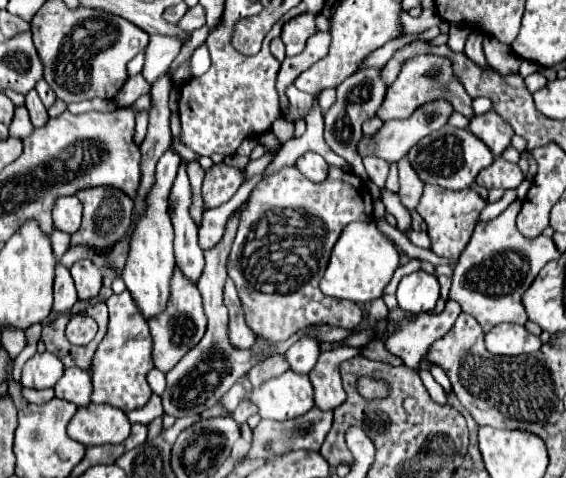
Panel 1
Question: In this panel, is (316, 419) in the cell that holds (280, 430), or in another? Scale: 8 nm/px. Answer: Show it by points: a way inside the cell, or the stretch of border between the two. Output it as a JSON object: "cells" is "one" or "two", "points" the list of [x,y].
{"cells":"one","points":[[299,425]]}

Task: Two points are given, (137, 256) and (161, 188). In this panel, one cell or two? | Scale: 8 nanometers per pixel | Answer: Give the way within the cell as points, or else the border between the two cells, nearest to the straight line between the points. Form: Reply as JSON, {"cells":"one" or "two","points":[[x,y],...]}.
{"cells":"one","points":[[146,251]]}

